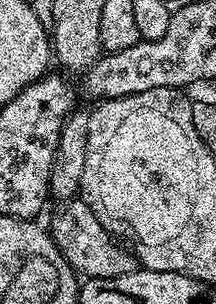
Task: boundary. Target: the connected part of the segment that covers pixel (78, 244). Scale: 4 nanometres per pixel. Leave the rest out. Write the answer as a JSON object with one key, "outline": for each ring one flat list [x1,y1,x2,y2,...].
{"outline":[[70,200,58,210,61,211,54,216,53,226,51,225,53,242,67,260,67,264,72,268,74,274,82,279,114,278,115,276,127,276,131,271,138,269,138,259,124,254,113,243,113,238,109,235,108,228,105,227,108,225,84,200]]}

